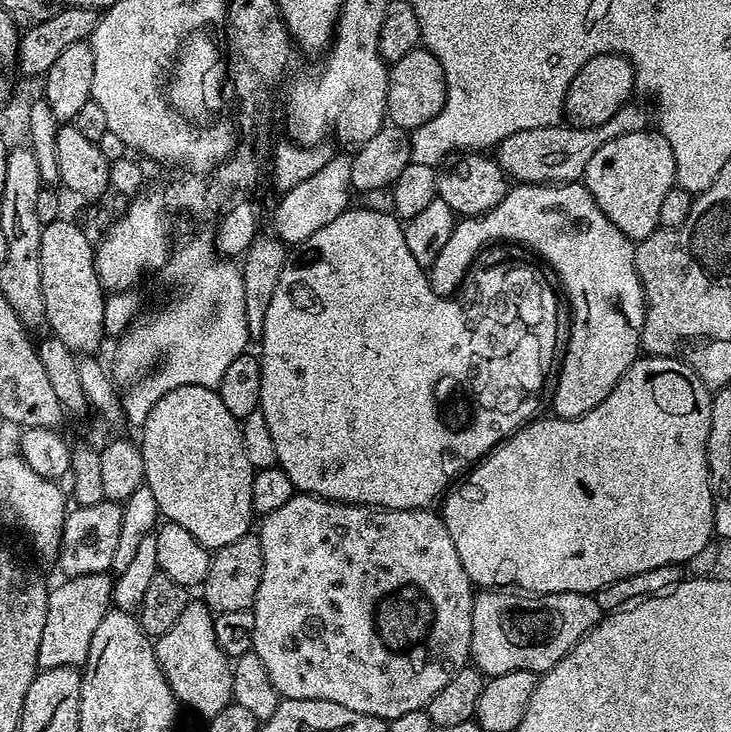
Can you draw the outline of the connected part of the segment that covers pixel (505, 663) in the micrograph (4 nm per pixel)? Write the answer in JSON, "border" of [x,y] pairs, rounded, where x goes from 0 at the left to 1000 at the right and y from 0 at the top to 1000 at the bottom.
{"border":[[[706,806],[653,807],[646,816],[646,854],[643,855],[643,888],[640,889],[644,911],[654,914],[655,918],[661,918],[663,925],[680,923],[681,921],[698,921],[698,915],[725,915],[735,921],[747,919],[754,915],[821,846],[824,846],[824,837],[814,813],[802,809],[765,809],[763,811],[747,811],[746,814],[740,814],[733,811],[713,811]]]}

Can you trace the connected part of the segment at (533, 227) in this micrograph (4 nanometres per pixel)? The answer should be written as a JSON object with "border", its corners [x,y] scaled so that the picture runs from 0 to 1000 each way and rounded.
{"border":[[[789,249],[789,250],[787,250],[787,251],[713,251],[713,250],[707,250],[707,251],[706,251],[706,253],[705,253],[705,254],[700,254],[700,255],[696,255],[696,260],[695,260],[695,264],[692,264],[692,266],[691,266],[691,268],[689,268],[689,269],[688,269],[688,270],[687,270],[687,276],[681,276],[681,281],[676,281],[676,287],[670,287],[670,288],[669,288],[669,290],[661,290],[661,291],[659,291],[659,294],[657,294],[657,295],[637,295],[637,296],[633,296],[633,298],[629,298],[629,299],[625,299],[625,303],[624,303],[624,307],[622,307],[622,309],[621,309],[621,314],[620,314],[620,316],[618,316],[618,318],[617,318],[617,320],[616,320],[616,327],[614,327],[614,328],[611,328],[611,331],[610,331],[610,336],[605,336],[605,342],[603,342],[603,343],[602,343],[602,344],[601,344],[601,346],[599,346],[599,352],[594,352],[594,358],[592,358],[592,359],[591,359],[591,362],[590,362],[590,363],[588,363],[588,365],[587,365],[587,366],[584,366],[584,367],[583,367],[583,370],[584,370],[584,373],[585,373],[585,384],[587,384],[587,385],[588,385],[588,396],[590,396],[590,398],[591,398],[591,399],[592,399],[592,402],[594,402],[594,403],[595,403],[595,404],[605,404],[605,406],[609,406],[609,407],[613,407],[613,406],[617,406],[617,404],[618,404],[618,403],[620,403],[620,400],[622,400],[622,399],[624,399],[624,398],[625,398],[625,395],[628,395],[628,392],[629,392],[629,389],[631,389],[631,388],[633,388],[633,387],[635,387],[635,376],[637,376],[637,374],[639,374],[639,372],[640,372],[640,365],[643,365],[643,362],[646,362],[646,359],[647,359],[647,358],[648,358],[648,352],[650,352],[650,351],[651,351],[651,348],[653,348],[653,347],[655,347],[655,344],[661,344],[661,343],[662,343],[662,340],[663,340],[663,339],[666,339],[666,337],[669,337],[669,336],[673,336],[673,335],[677,335],[677,333],[679,333],[679,332],[680,332],[680,331],[695,331],[695,329],[689,329],[689,328],[702,328],[702,331],[703,331],[703,332],[706,332],[706,333],[718,333],[718,336],[720,336],[720,337],[722,337],[722,339],[724,339],[724,342],[725,342],[725,343],[728,343],[728,344],[735,344],[735,347],[736,347],[736,348],[739,348],[739,350],[740,350],[740,352],[739,352],[739,351],[737,351],[737,354],[739,354],[739,355],[740,355],[740,357],[743,357],[743,359],[744,359],[744,361],[746,361],[746,362],[748,362],[748,365],[750,365],[750,366],[751,366],[751,367],[754,367],[754,370],[755,370],[755,372],[756,372],[756,373],[758,373],[758,377],[759,377],[759,372],[758,372],[758,370],[761,370],[761,377],[762,377],[762,378],[761,378],[761,377],[759,377],[759,381],[761,381],[761,383],[762,383],[762,384],[763,384],[763,388],[765,388],[765,383],[763,383],[763,381],[766,381],[766,388],[767,388],[767,389],[766,389],[766,388],[765,388],[765,392],[766,392],[766,393],[767,393],[767,395],[769,395],[769,399],[770,399],[770,393],[769,393],[769,392],[772,392],[772,399],[773,399],[773,402],[774,402],[774,403],[777,403],[777,415],[778,415],[778,418],[780,418],[780,419],[782,419],[782,444],[780,444],[780,445],[778,445],[778,448],[777,448],[777,444],[776,444],[776,448],[774,448],[774,474],[773,474],[773,475],[772,475],[772,477],[770,477],[770,481],[769,481],[769,496],[767,496],[767,497],[766,497],[766,499],[765,499],[765,503],[763,503],[763,510],[765,510],[765,508],[766,508],[766,515],[763,515],[763,516],[762,516],[762,519],[761,519],[761,515],[759,515],[759,519],[758,519],[758,529],[759,529],[759,536],[758,536],[758,538],[756,538],[756,541],[755,541],[755,546],[754,546],[754,551],[752,551],[752,557],[754,557],[754,559],[755,559],[755,557],[756,557],[756,560],[758,560],[758,561],[761,561],[761,563],[756,563],[756,564],[759,564],[759,567],[761,567],[761,568],[762,568],[762,570],[765,570],[765,572],[769,572],[769,574],[789,574],[789,571],[791,571],[791,570],[792,570],[792,568],[795,568],[795,567],[796,567],[796,566],[802,566],[802,564],[803,564],[803,563],[806,563],[806,561],[807,561],[807,560],[813,560],[813,555],[818,555],[818,553],[819,553],[819,552],[821,552],[821,551],[824,551],[824,548],[825,548],[825,546],[826,546],[826,545],[828,545],[828,544],[829,544],[829,538],[834,538],[834,533],[840,533],[840,527],[841,527],[841,526],[843,526],[843,523],[844,523],[844,522],[845,522],[845,516],[851,516],[851,511],[856,511],[856,505],[862,505],[862,500],[863,500],[863,499],[865,499],[865,496],[867,496],[867,493],[870,493],[870,492],[871,492],[871,490],[873,490],[873,488],[874,488],[874,486],[876,486],[876,485],[877,485],[877,481],[878,481],[878,477],[877,477],[877,474],[876,474],[876,458],[877,458],[877,456],[878,456],[878,445],[880,445],[880,444],[881,444],[881,398],[880,398],[880,396],[878,396],[878,385],[877,385],[877,384],[876,384],[876,381],[874,381],[874,380],[873,380],[873,369],[871,369],[871,367],[870,367],[870,333],[869,333],[869,332],[867,332],[867,331],[866,331],[866,329],[865,329],[865,328],[863,328],[863,325],[860,325],[860,324],[859,324],[859,322],[858,322],[858,321],[856,321],[856,320],[851,320],[851,314],[845,314],[845,309],[840,309],[840,303],[834,303],[834,302],[833,302],[833,301],[832,301],[832,299],[830,299],[830,298],[829,298],[829,292],[824,292],[824,287],[818,287],[818,279],[817,279],[817,277],[815,277],[815,276],[813,276],[813,270],[811,270],[811,269],[810,269],[810,266],[808,266],[808,265],[807,265],[807,260],[806,260],[806,258],[804,258],[804,257],[800,257],[800,255],[799,255],[799,253],[798,253],[798,250],[793,250],[793,249]]]}

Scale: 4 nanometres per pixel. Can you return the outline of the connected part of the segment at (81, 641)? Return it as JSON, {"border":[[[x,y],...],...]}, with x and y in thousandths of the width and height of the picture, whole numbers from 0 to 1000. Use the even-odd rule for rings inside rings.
{"border":[[[130,781],[83,791],[78,803],[66,810],[63,855],[57,855],[57,877],[52,877],[51,914],[103,913],[108,914],[120,902],[123,876],[140,844],[155,829],[153,794],[148,781]]]}

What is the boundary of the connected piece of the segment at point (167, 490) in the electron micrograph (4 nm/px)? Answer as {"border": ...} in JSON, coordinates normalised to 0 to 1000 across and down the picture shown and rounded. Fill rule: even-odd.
{"border":[[[244,527],[222,538],[222,544],[211,549],[193,590],[197,592],[189,596],[189,605],[197,633],[197,661],[205,669],[226,712],[260,724],[260,730],[265,730],[265,735],[271,735],[271,740],[276,740],[276,746],[286,751],[313,746],[342,727],[347,716],[347,641],[331,609],[330,575],[320,566],[315,566],[315,560],[309,560],[297,531],[282,527]]]}

